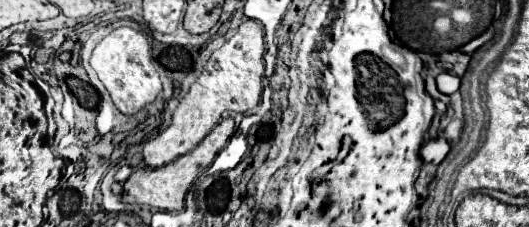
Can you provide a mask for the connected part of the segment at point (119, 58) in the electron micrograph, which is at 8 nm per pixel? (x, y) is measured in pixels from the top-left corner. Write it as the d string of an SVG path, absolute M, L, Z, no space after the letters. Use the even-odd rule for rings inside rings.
M121 26L121 28L115 28L111 34L107 34L95 46L89 64L97 72L97 78L103 82L103 86L109 90L119 112L123 114L139 112L145 104L153 102L161 94L161 80L151 60L149 38L147 34L131 26Z

